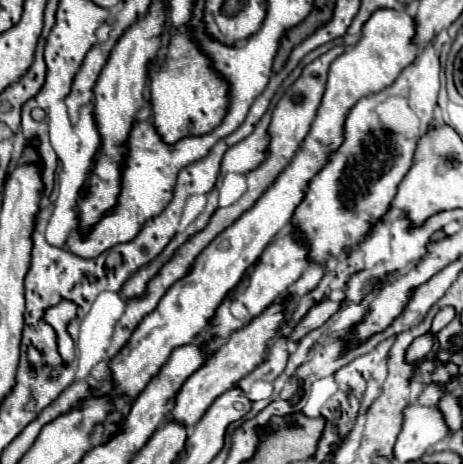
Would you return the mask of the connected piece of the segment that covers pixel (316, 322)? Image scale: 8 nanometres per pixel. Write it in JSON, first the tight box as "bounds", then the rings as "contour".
{"bounds":[290,300,342,340],"contour":[[[326,300],[326,302],[320,302],[318,306],[314,306],[314,308],[304,316],[302,324],[298,324],[298,326],[292,330],[290,338],[292,338],[292,340],[300,340],[300,338],[304,338],[310,330],[320,328],[332,314],[336,314],[336,312],[340,310],[340,304],[342,304],[342,300],[338,300],[338,302]]]}

